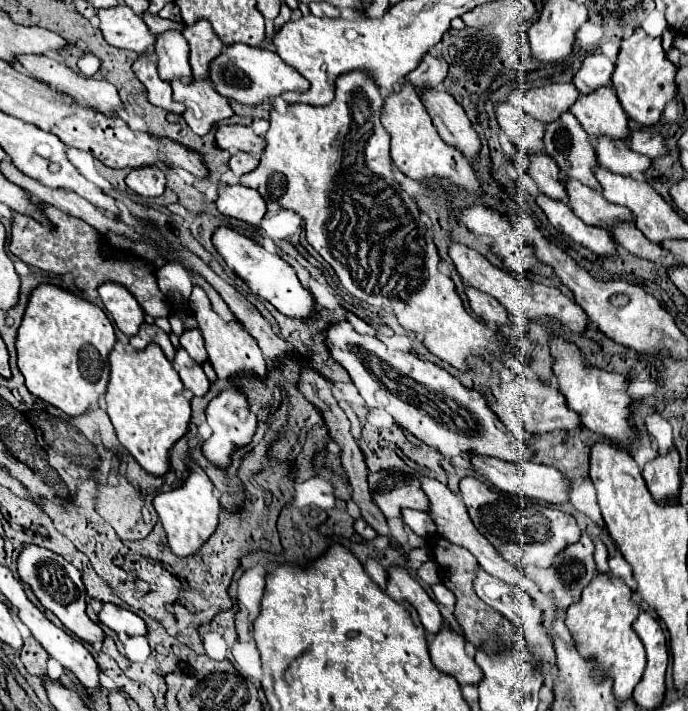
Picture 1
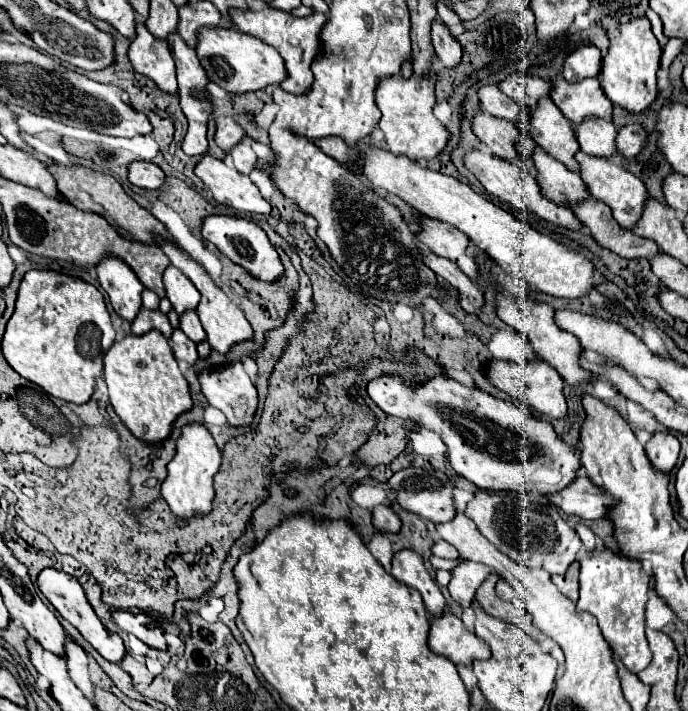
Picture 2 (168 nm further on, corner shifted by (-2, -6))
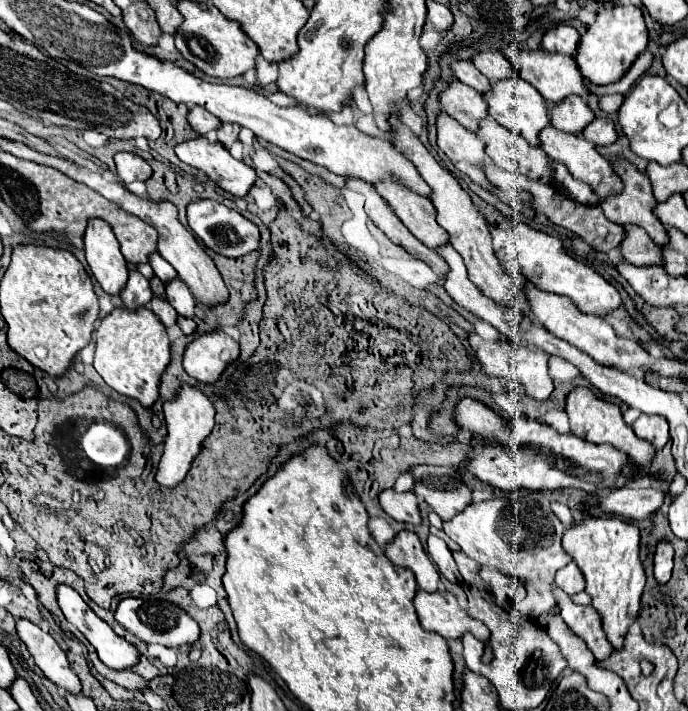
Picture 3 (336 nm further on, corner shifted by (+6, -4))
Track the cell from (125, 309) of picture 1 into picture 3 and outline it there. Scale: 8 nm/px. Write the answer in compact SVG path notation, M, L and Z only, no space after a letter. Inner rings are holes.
M91 218L83 234L87 262L107 294L117 294L127 282L127 262L119 250L113 228L103 218Z

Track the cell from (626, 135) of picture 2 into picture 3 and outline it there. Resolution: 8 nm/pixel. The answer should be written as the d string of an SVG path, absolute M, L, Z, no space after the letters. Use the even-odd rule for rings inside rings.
M595 118L581 132L583 132L583 138L587 138L593 144L599 144L599 146L607 146L607 144L617 140L615 124L609 118Z

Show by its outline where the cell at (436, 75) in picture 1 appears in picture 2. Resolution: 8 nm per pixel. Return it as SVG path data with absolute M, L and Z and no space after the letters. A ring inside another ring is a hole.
M435 20L431 26L431 42L435 48L435 56L443 62L445 68L455 68L461 62L461 46L459 42L449 34L449 28Z

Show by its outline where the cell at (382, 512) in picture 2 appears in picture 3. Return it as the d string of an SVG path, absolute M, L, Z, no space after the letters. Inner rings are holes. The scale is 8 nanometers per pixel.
M393 488L383 490L379 494L381 506L383 510L399 522L407 522L407 524L421 524L421 512L419 512L419 496L409 490L409 492L395 492Z

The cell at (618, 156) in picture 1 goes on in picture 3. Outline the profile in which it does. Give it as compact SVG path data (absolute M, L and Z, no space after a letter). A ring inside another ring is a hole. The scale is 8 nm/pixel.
M567 96L557 104L549 106L549 120L555 128L571 134L579 134L587 122L593 122L595 114L593 110L585 104L581 96Z

